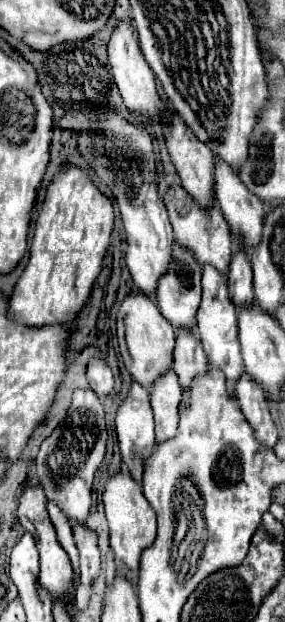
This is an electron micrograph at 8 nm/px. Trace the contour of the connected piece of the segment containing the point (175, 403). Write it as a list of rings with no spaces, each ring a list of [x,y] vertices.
[[[170,370],[158,382],[154,382],[150,390],[150,398],[154,408],[154,420],[156,420],[156,440],[166,442],[174,438],[180,420],[182,388],[178,384],[174,370]]]

